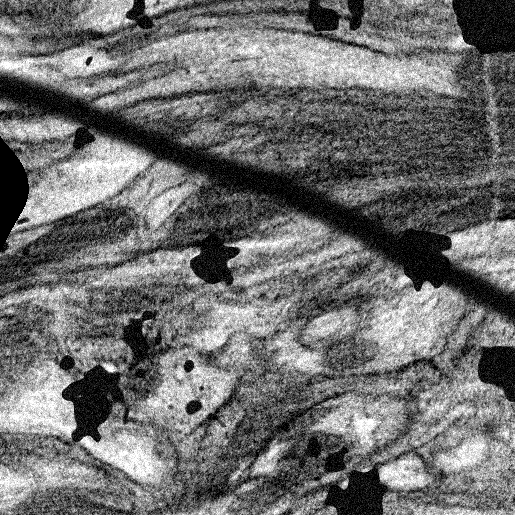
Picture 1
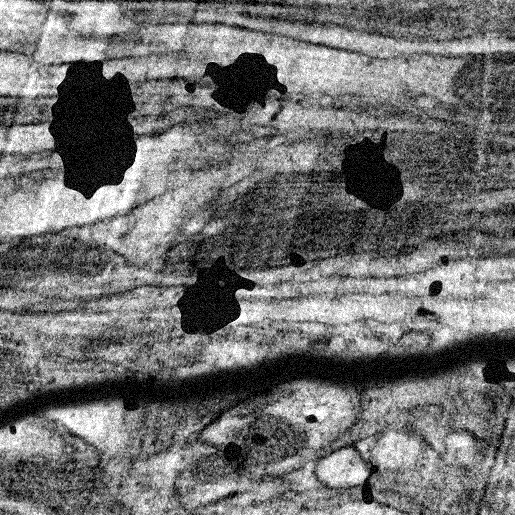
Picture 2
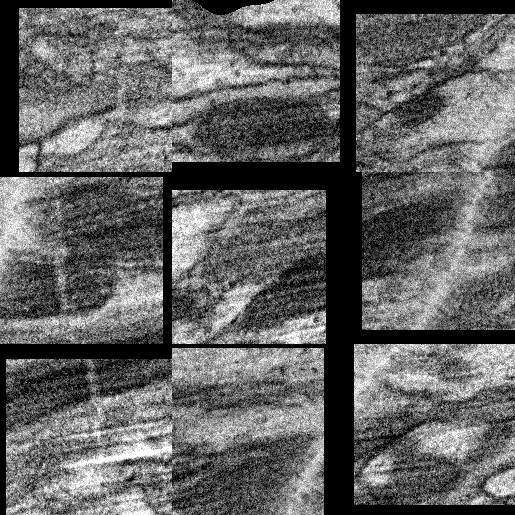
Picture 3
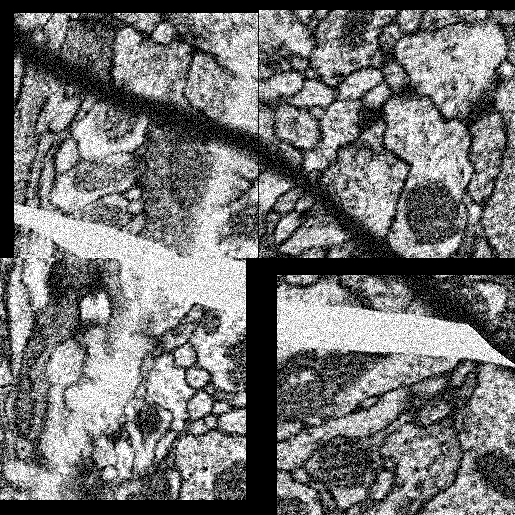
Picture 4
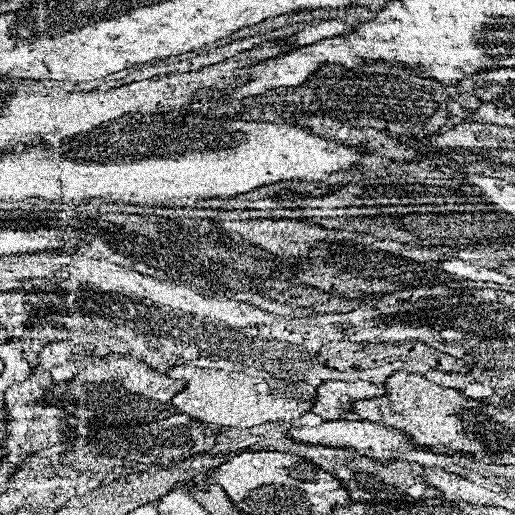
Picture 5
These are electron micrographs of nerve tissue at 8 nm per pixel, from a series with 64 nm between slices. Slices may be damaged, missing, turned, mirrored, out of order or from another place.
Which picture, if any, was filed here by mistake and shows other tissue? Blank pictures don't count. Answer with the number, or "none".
4

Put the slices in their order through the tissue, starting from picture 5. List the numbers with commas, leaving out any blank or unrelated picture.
5, 3, 1, 2

